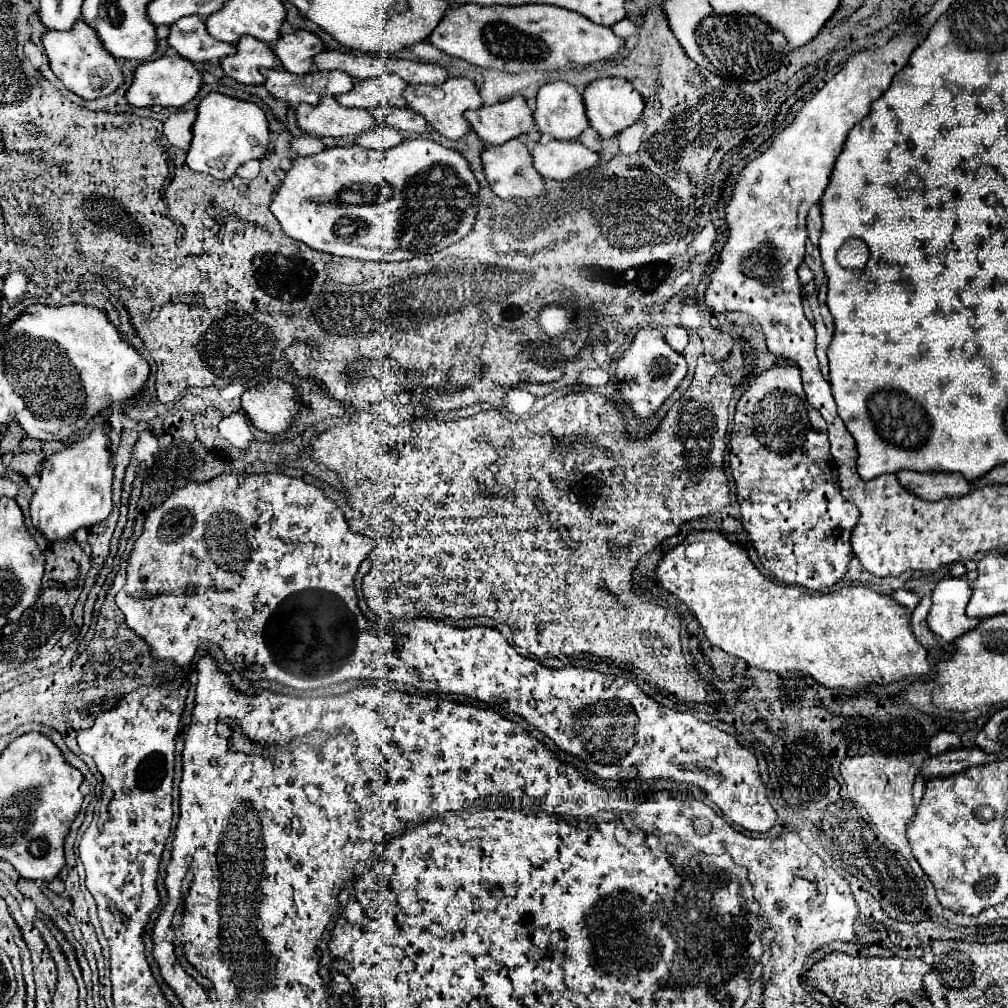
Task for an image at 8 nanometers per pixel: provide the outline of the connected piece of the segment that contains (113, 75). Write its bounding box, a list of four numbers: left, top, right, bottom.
[42,20,122,100]

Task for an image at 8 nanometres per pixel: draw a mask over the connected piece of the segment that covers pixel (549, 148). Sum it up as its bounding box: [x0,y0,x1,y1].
[532,140,600,180]

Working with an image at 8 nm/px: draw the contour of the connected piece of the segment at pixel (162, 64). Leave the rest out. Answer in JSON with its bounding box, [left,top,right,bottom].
[124,54,202,108]

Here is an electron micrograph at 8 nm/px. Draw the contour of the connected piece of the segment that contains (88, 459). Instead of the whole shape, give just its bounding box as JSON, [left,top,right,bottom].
[30,428,112,542]

